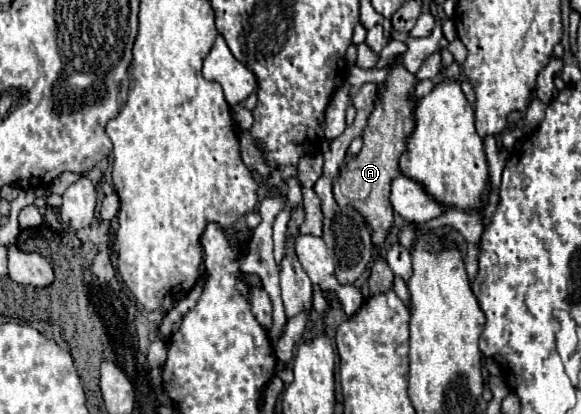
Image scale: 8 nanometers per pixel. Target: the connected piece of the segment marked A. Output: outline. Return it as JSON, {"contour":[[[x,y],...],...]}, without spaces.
{"contour":[[[396,64],[390,76],[384,80],[384,90],[380,92],[380,100],[374,112],[368,118],[368,126],[364,130],[364,146],[358,156],[348,160],[346,168],[340,172],[338,180],[334,182],[334,200],[340,206],[352,206],[364,216],[364,222],[372,230],[372,244],[380,248],[394,226],[394,210],[390,204],[390,184],[396,176],[400,176],[398,160],[404,154],[406,140],[412,134],[416,122],[412,120],[412,108],[416,108],[418,98],[414,88],[418,78],[410,74],[404,66]]]}

